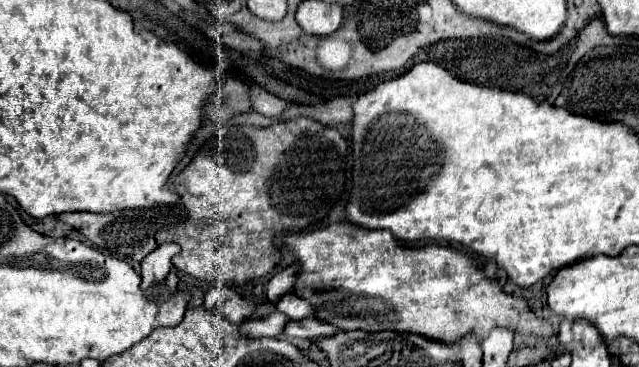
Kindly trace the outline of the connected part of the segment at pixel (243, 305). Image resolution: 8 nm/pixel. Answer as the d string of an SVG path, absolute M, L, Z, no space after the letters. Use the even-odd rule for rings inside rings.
M220 285L220 287L214 287L214 289L210 289L206 293L204 309L212 311L214 315L224 315L230 323L240 325L244 319L248 319L252 315L254 303L252 301L244 301L234 291L234 287Z

